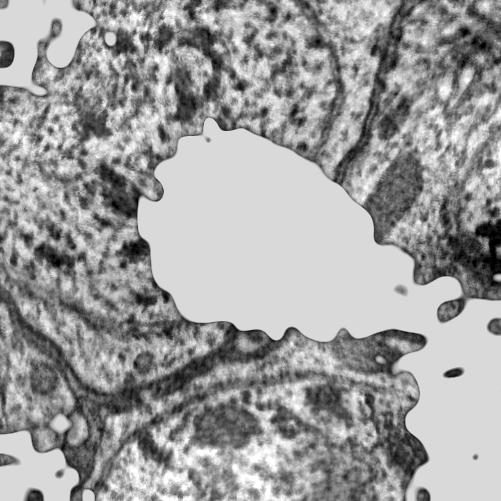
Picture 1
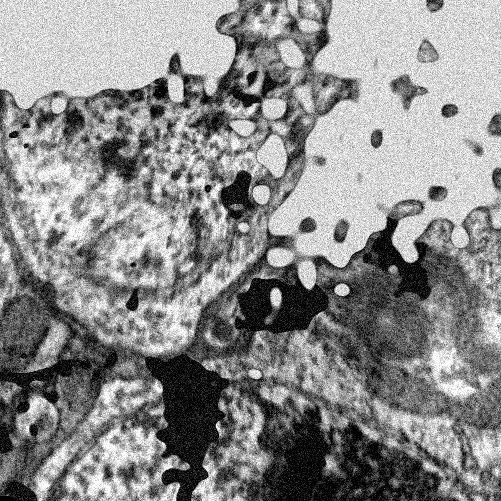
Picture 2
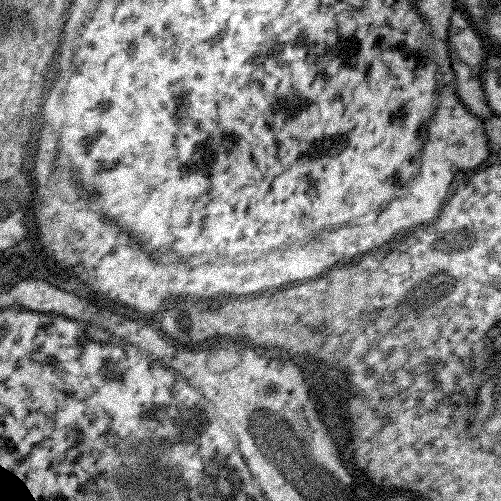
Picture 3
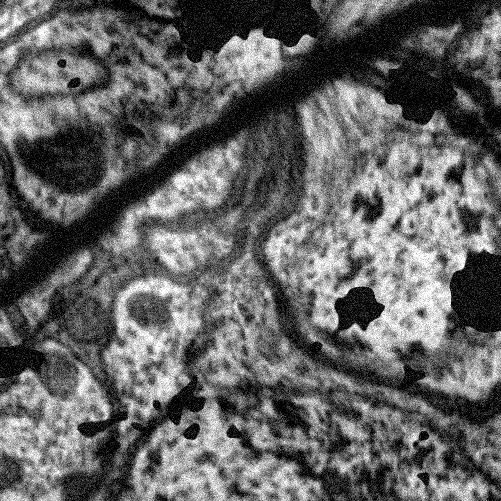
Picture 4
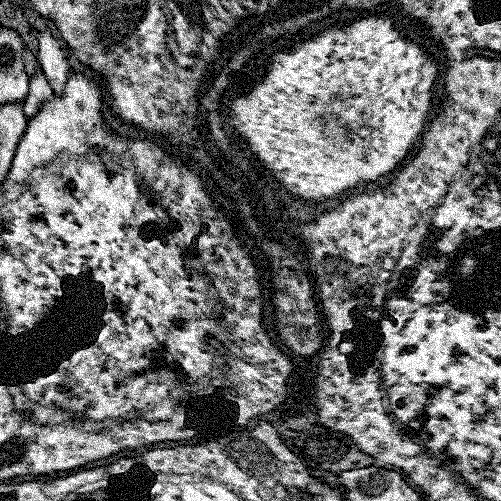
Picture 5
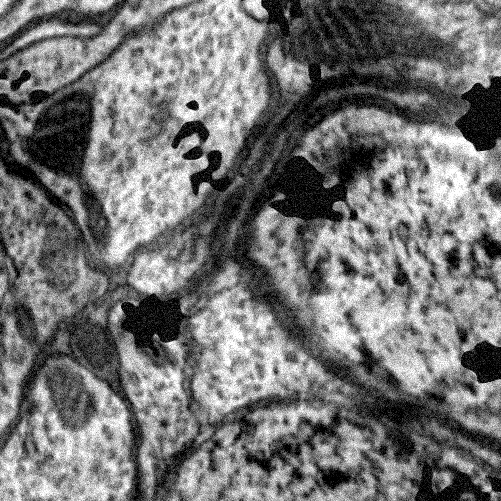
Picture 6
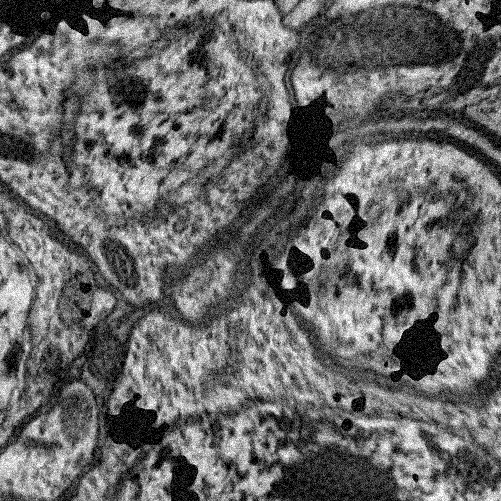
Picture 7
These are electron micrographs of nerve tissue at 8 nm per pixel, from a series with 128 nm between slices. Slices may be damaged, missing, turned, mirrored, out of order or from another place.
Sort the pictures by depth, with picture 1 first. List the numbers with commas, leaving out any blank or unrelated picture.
1, 3, 2, 5, 7, 4, 6

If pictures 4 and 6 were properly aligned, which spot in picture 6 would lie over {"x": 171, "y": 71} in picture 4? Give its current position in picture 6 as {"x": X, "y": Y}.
{"x": 152, "y": 32}

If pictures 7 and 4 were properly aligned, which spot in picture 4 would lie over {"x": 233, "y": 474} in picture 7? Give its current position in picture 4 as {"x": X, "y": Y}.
{"x": 225, "y": 457}

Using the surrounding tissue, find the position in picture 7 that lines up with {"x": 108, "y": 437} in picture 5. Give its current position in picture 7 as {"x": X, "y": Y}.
{"x": 38, "y": 206}

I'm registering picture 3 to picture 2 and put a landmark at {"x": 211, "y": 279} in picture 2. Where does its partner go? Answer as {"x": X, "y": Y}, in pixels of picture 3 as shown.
{"x": 200, "y": 262}

